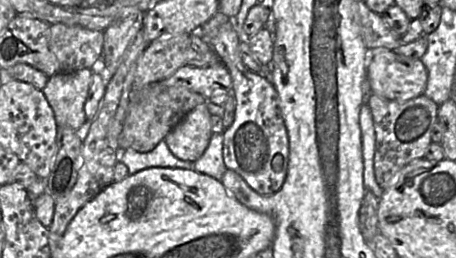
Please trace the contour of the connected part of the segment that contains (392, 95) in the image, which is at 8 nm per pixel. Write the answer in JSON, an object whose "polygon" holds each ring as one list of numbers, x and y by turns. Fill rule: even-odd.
{"polygon":[[376,48,367,49,366,78,374,95,404,102,424,93,428,73,420,59],[368,55,371,55,371,60]]}

